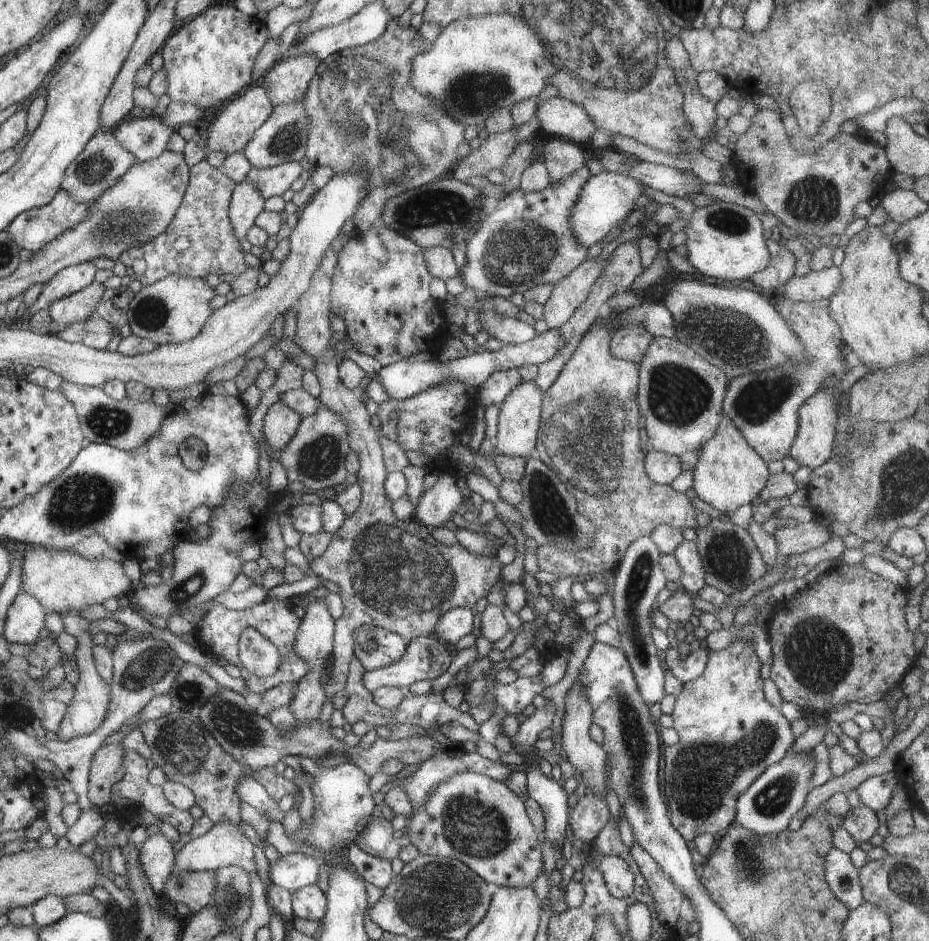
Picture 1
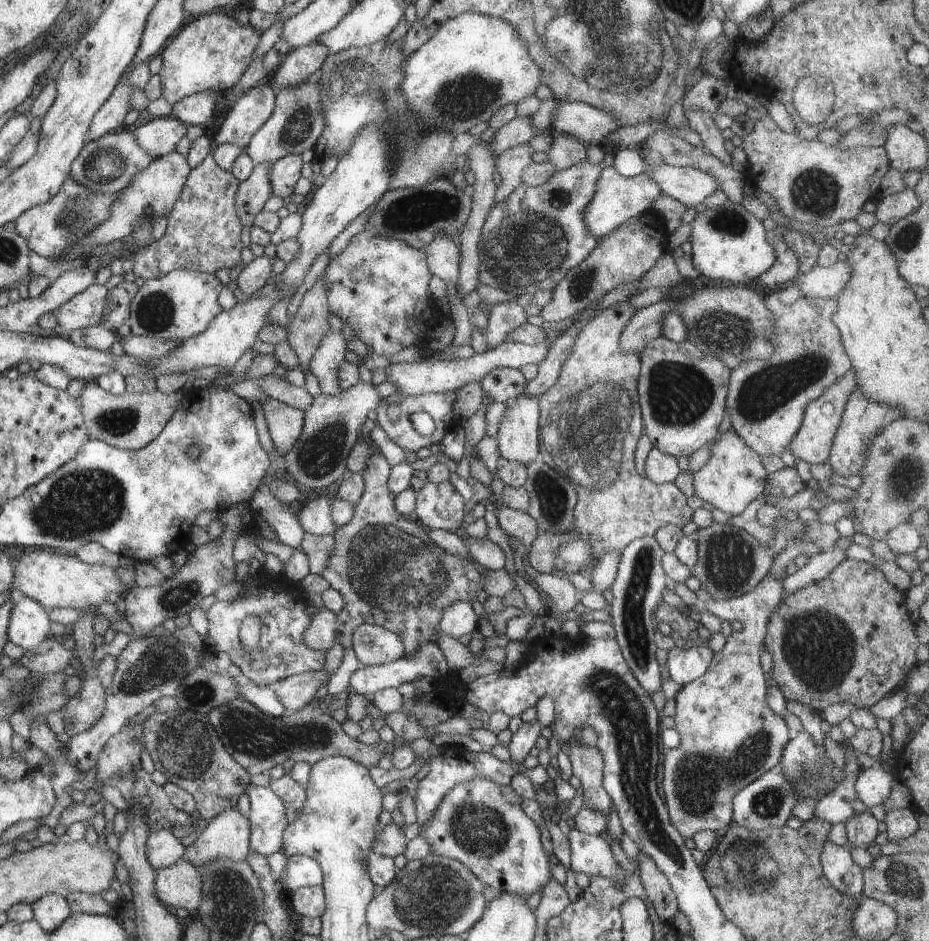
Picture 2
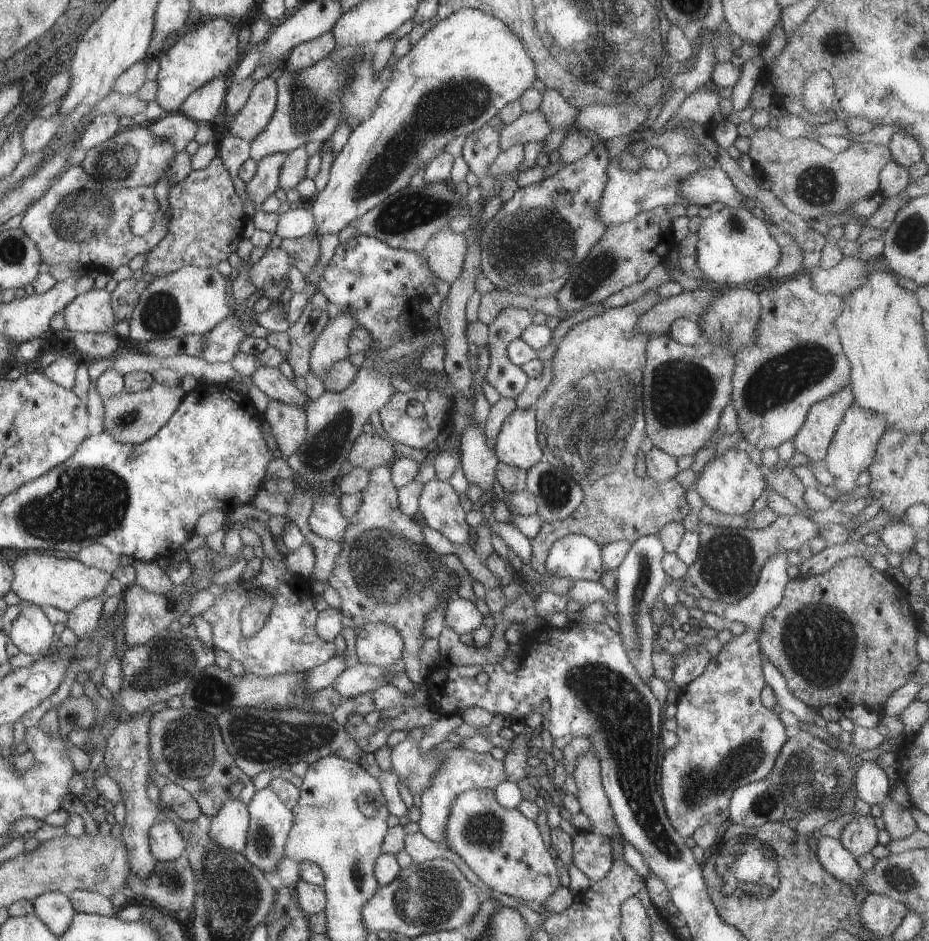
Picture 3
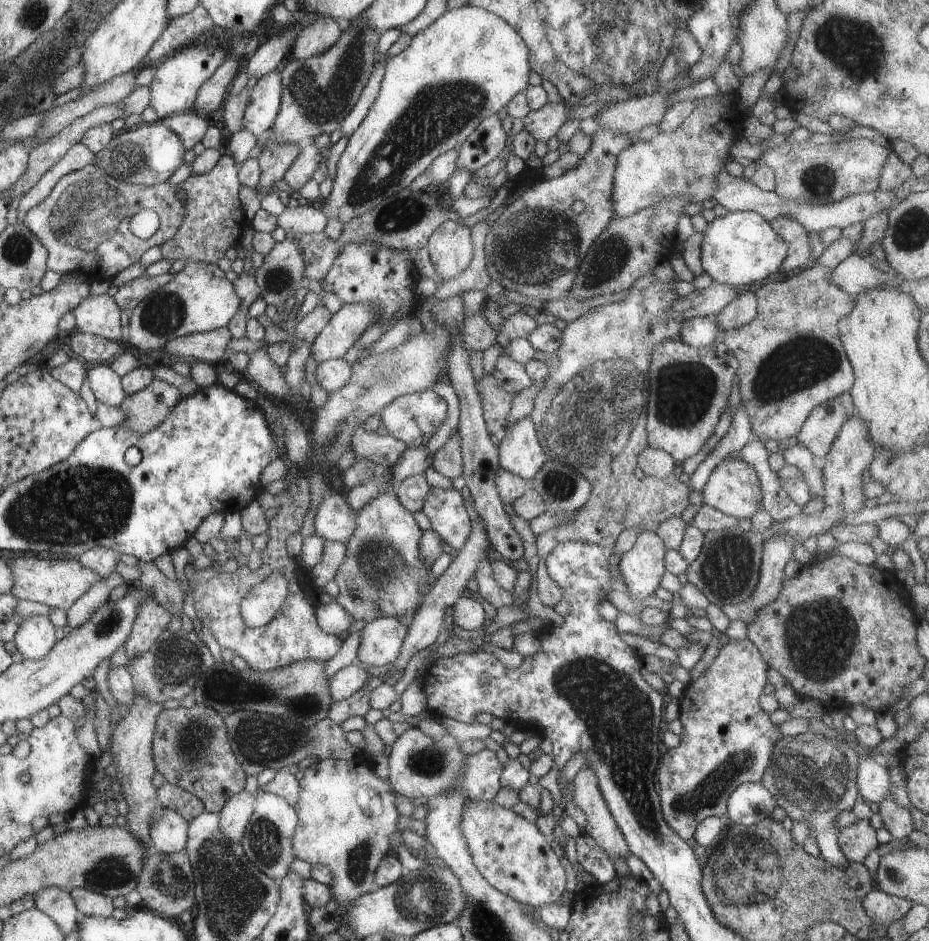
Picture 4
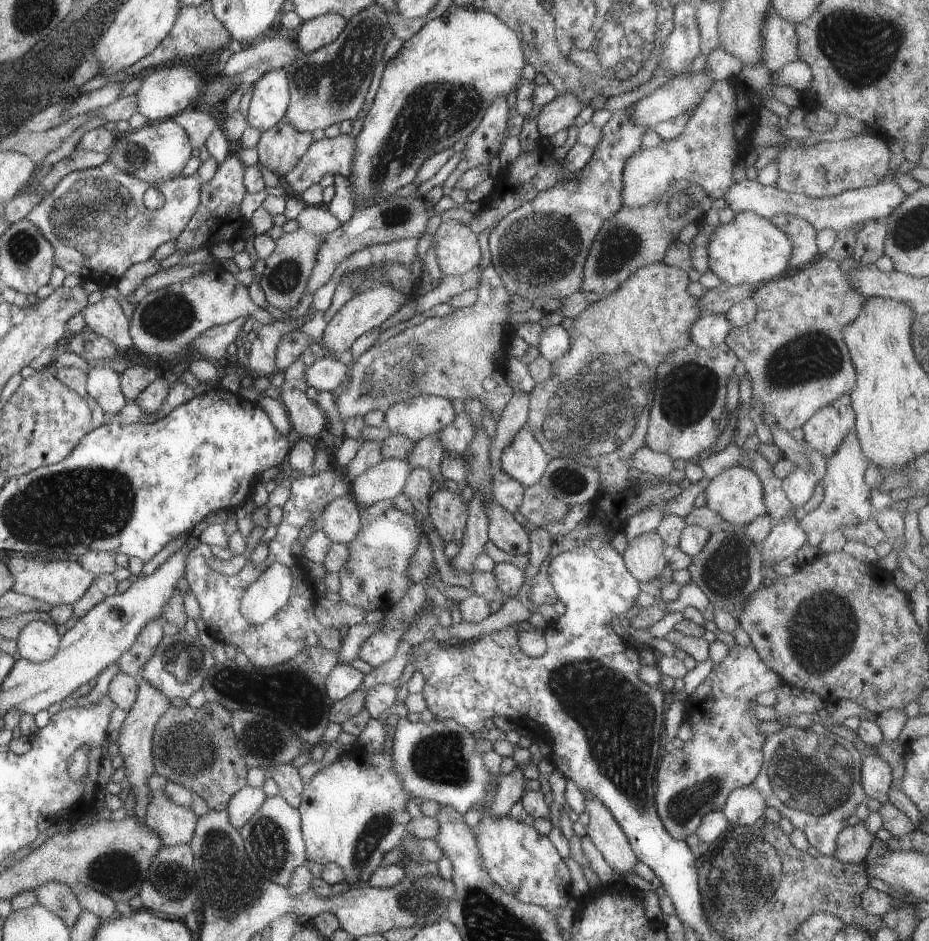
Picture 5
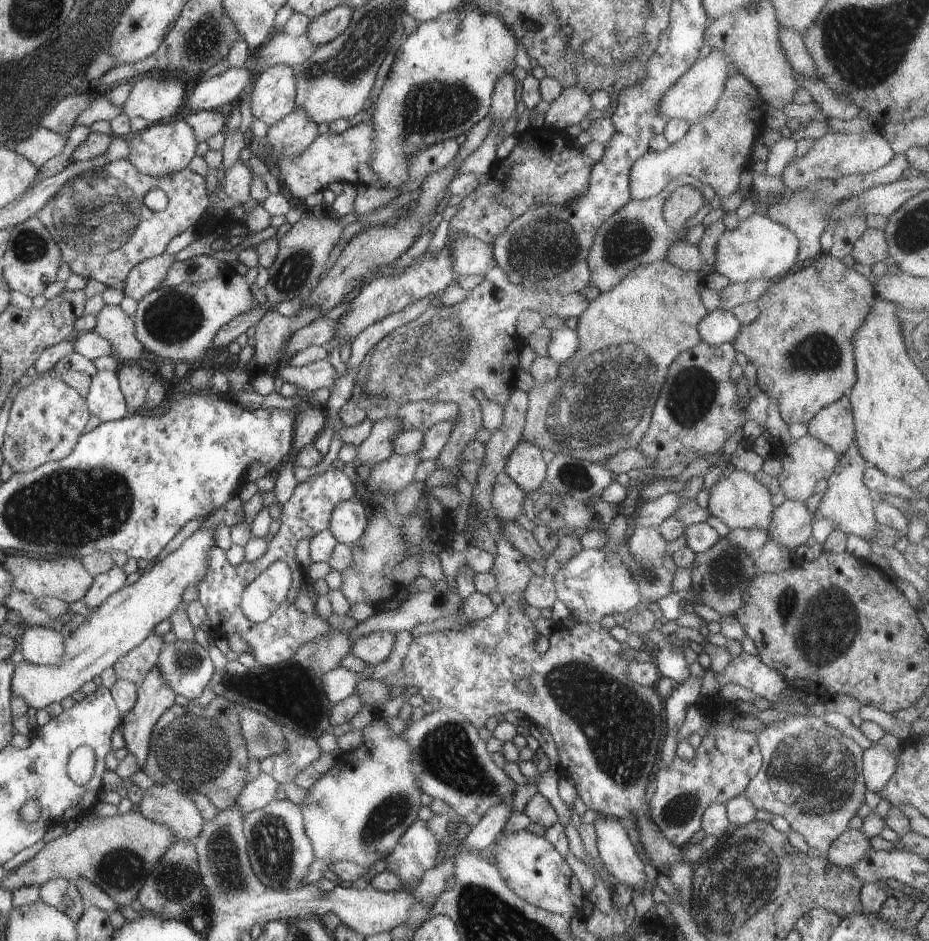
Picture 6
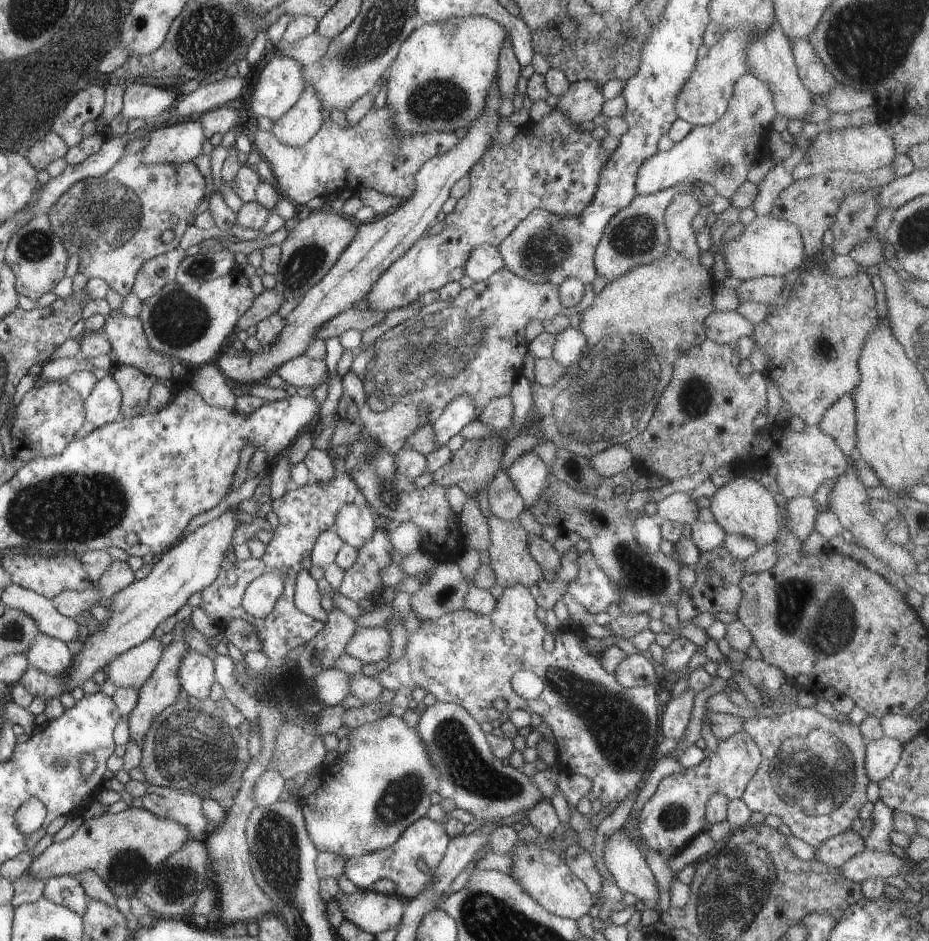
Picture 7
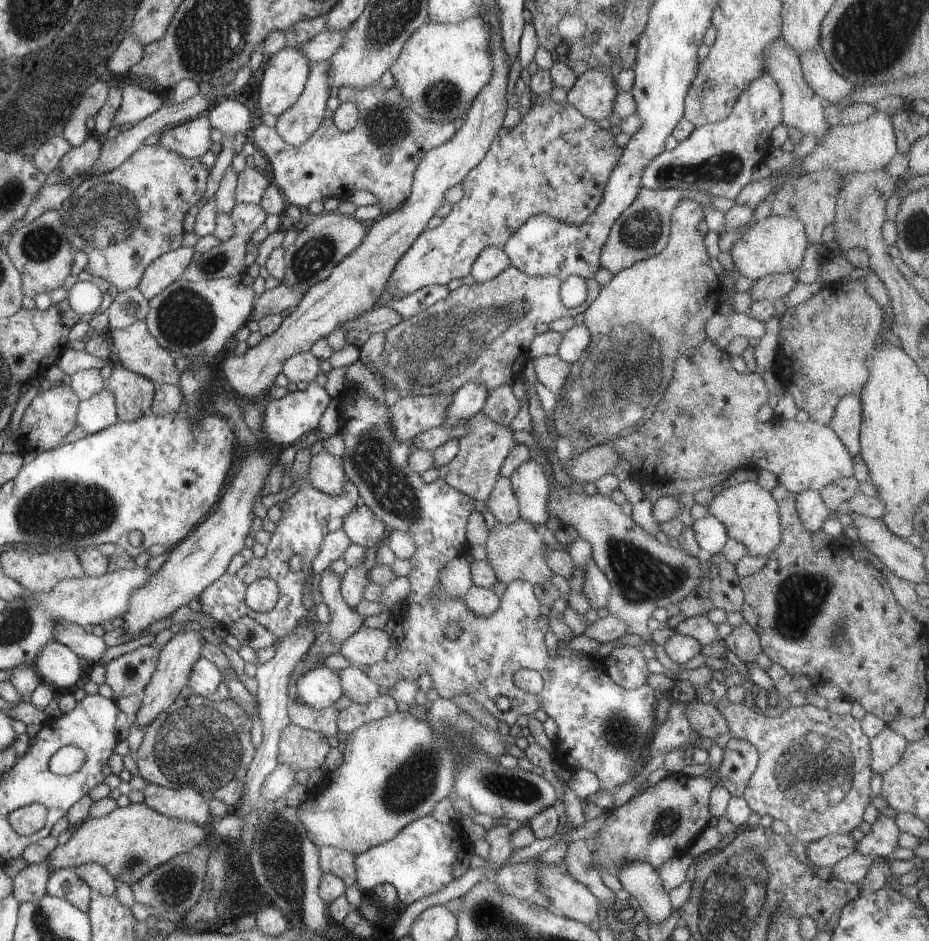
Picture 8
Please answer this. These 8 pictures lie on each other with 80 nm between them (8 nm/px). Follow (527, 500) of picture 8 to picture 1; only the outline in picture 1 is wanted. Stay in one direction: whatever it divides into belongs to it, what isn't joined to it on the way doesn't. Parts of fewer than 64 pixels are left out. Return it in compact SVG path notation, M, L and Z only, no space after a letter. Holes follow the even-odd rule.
M522 381L499 406L498 430L494 439L495 452L508 456L530 458L540 430L543 390L534 381Z

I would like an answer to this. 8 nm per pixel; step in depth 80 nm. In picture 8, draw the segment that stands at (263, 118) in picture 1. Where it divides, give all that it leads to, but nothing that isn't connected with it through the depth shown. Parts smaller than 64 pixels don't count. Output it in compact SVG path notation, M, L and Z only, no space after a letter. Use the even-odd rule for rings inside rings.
M285 46L269 58L260 80L258 110L279 117L300 98L312 65L297 48Z

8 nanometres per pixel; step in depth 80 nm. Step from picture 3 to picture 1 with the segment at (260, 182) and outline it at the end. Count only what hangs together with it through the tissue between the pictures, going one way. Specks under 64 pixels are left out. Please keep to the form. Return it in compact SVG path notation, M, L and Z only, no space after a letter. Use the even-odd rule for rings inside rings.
M237 183L229 206L229 219L238 240L244 240L246 233L256 224L258 214L265 210L265 200L252 183Z

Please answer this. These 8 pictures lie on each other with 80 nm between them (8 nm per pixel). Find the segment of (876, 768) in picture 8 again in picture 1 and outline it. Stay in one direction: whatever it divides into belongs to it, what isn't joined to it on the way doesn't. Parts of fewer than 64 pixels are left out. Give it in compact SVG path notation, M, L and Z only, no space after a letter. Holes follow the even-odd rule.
M895 773L868 778L857 788L861 804L868 806L875 813L884 810L889 805L897 783Z

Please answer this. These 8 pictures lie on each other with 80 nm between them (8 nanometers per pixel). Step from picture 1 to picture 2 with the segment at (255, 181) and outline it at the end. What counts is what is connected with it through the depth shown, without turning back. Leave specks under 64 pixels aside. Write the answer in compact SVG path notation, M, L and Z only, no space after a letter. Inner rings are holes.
M288 155L271 164L269 179L274 197L286 198L293 194L294 186L301 177L302 165L301 155Z

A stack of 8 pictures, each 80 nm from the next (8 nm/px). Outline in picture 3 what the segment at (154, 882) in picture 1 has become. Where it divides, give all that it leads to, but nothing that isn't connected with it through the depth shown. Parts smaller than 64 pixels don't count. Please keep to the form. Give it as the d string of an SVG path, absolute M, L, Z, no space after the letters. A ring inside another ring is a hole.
M169 820L156 822L149 830L149 846L156 862L170 862L185 853L187 842L183 840L176 825Z

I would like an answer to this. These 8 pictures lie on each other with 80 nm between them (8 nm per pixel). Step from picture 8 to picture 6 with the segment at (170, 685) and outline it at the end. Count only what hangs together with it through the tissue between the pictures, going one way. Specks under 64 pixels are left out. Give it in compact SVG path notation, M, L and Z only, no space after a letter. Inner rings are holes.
M152 669L138 686L139 693L137 694L134 706L123 715L121 731L124 737L125 748L129 753L135 756L137 765L142 770L146 759L149 757L150 749L152 749L152 736L154 725L160 720L162 714L166 712L176 700L176 692L170 688L165 682L164 675L159 669Z

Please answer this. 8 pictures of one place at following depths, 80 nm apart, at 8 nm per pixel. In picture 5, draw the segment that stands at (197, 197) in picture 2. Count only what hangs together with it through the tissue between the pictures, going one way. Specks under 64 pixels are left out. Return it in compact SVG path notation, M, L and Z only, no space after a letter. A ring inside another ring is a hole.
M229 154L227 159L217 166L214 177L208 182L202 182L201 204L189 224L184 227L181 235L177 238L175 250L184 252L184 254L194 252L198 248L211 250L215 244L220 244L220 242L232 243L232 241L240 238L236 228L241 219L241 215L239 215L240 204L247 192L245 168L245 163L237 154Z

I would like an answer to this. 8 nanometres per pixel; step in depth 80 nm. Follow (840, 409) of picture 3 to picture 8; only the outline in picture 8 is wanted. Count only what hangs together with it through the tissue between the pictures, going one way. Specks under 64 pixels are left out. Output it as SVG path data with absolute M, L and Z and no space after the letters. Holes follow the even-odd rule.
M847 394L836 405L834 416L827 424L842 441L853 458L859 454L859 432L862 422L862 401L859 395Z

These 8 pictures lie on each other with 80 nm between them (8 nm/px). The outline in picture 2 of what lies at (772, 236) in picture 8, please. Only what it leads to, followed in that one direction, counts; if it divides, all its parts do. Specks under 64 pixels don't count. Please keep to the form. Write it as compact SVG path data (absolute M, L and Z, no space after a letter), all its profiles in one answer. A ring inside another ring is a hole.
M728 200L719 207L706 209L697 213L690 224L693 265L710 280L722 280L730 286L743 285L766 272L776 260L764 224L740 203Z

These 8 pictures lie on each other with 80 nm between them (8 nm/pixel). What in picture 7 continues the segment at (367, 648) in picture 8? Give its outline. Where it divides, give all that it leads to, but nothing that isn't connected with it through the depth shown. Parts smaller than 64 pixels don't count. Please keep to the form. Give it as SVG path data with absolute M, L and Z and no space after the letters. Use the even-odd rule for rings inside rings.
M358 627L346 645L346 653L363 664L374 664L390 654L392 639L386 627Z

